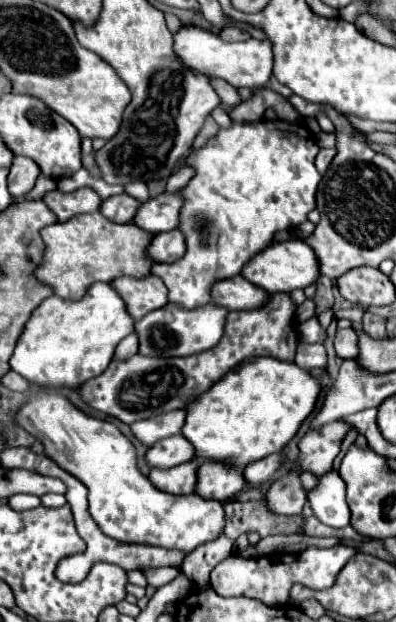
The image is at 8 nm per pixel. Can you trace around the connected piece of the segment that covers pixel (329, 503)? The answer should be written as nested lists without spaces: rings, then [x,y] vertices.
[[[329,471],[319,477],[319,485],[307,493],[313,511],[323,525],[343,529],[349,525],[349,507],[345,501],[345,483],[337,471]]]

